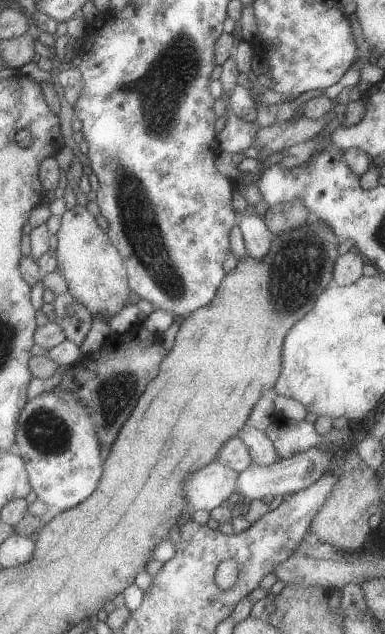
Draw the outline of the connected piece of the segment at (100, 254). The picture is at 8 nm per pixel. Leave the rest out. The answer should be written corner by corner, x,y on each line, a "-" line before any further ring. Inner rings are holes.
75,205
72,209
65,210
62,213
60,228
55,235
58,238
58,246
55,250
57,258
56,271
66,281
67,291
76,301
84,305
85,309
88,309
92,318
100,314
109,320
124,307
129,290
122,259
117,250
111,245
106,230
97,225
95,217
86,211
84,206

